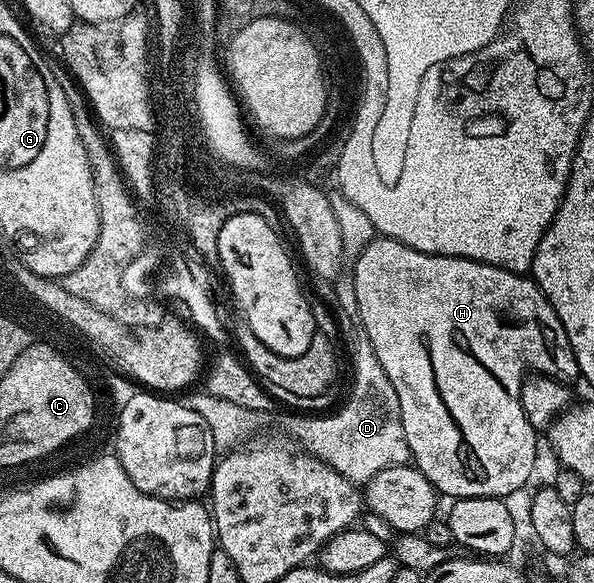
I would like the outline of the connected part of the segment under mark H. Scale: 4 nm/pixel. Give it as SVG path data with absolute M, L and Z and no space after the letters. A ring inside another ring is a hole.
M383 236L373 237L373 242L368 242L360 250L360 255L356 258L356 267L352 270L350 281L354 292L356 293L354 305L356 305L355 313L362 320L362 324L366 328L366 336L370 336L370 344L374 348L374 356L378 356L378 364L382 364L382 368L386 372L386 376L390 376L390 384L394 384L394 392L398 392L398 400L400 401L400 411L402 412L402 428L406 436L406 444L408 445L408 453L411 461L414 463L416 469L422 471L428 479L431 480L433 486L441 495L449 494L449 499L455 500L458 498L502 498L507 499L508 494L512 494L515 490L520 490L528 482L528 477L532 474L532 469L536 466L536 438L538 432L528 422L528 417L524 415L524 409L520 403L520 387L524 385L526 371L524 369L529 366L529 371L535 372L540 376L547 376L557 380L569 380L568 378L576 378L578 371L576 368L576 357L568 343L566 332L562 328L562 320L558 320L558 316L554 312L554 308L548 302L548 297L540 291L540 285L531 277L524 274L515 274L513 270L503 270L500 266L492 266L488 262L475 262L473 258L455 258L449 254L427 254L421 250L406 245L404 242L398 241L396 238L385 238Z

